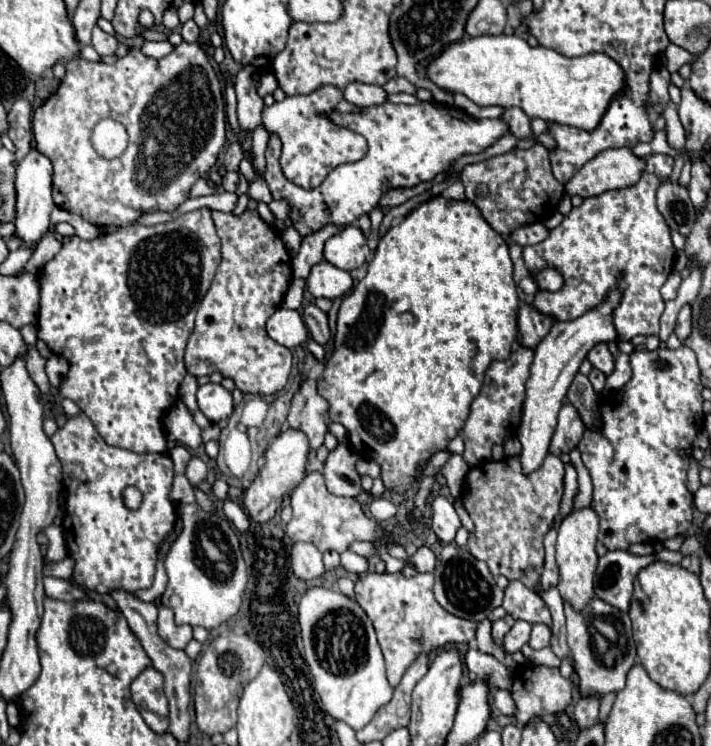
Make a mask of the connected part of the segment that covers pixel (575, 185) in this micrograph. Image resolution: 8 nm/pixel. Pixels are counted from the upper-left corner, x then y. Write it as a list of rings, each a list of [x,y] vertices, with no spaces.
[[[620,147],[620,149],[606,149],[600,155],[596,155],[592,161],[588,161],[564,187],[568,195],[580,195],[580,197],[594,197],[602,195],[606,191],[614,189],[624,189],[632,187],[644,173],[646,161],[642,157],[636,157],[630,147]]]

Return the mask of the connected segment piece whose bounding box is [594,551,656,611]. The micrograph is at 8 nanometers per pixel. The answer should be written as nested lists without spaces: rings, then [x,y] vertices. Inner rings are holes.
[[[608,551],[600,557],[596,577],[594,577],[594,593],[602,601],[610,603],[620,611],[628,611],[632,597],[632,583],[642,567],[654,563],[654,555],[638,557],[628,551]]]

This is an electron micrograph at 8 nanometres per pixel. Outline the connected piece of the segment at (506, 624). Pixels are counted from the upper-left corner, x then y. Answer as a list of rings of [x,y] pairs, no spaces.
[[[504,615],[502,619],[494,621],[494,623],[492,623],[492,633],[494,633],[494,639],[496,639],[498,643],[502,643],[504,635],[510,631],[510,627],[512,627],[512,625],[514,625],[514,619],[512,619],[510,615]]]

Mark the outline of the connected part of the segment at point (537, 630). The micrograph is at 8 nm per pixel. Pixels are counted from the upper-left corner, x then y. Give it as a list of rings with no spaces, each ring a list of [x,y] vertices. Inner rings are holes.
[[[534,625],[532,627],[532,633],[530,633],[530,639],[528,639],[528,645],[532,647],[532,649],[544,649],[544,647],[548,647],[548,627],[546,625]]]

